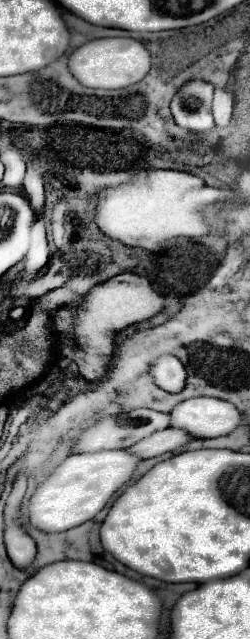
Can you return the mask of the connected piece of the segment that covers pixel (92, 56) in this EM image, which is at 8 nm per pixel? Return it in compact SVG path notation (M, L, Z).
M107 37L107 39L95 39L79 49L75 49L69 57L69 71L75 75L75 79L93 89L125 89L141 79L151 71L151 53L147 47L129 37Z

